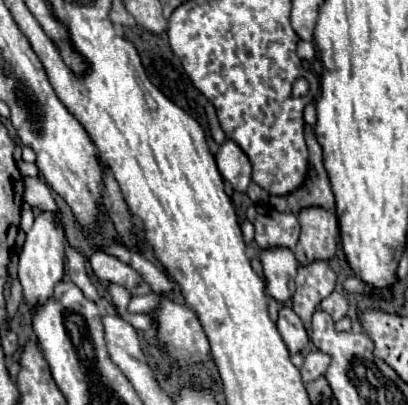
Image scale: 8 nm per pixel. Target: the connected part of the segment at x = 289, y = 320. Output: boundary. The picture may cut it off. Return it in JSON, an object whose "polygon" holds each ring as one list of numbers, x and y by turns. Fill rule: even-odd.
{"polygon":[[283,307,279,311,277,329,279,329,279,335,285,341,291,355,301,353,303,347,309,343,309,337,307,337,307,331,305,331,301,319,289,307]]}

